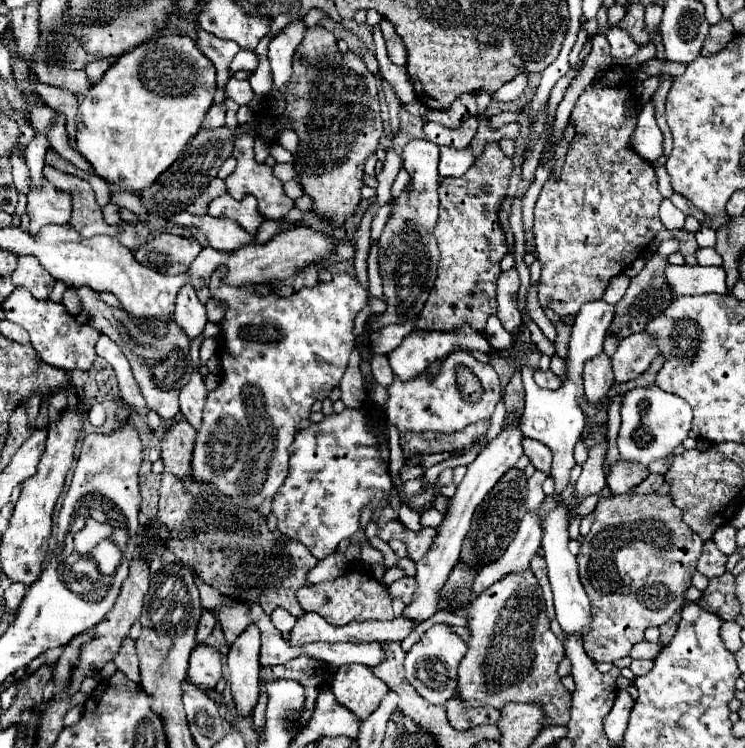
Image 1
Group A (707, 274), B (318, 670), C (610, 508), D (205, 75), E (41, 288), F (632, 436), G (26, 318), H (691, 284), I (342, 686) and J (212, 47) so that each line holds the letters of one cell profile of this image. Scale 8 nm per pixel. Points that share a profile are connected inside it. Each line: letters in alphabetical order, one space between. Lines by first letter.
A H
B
C
D
E
F
G
I
J

